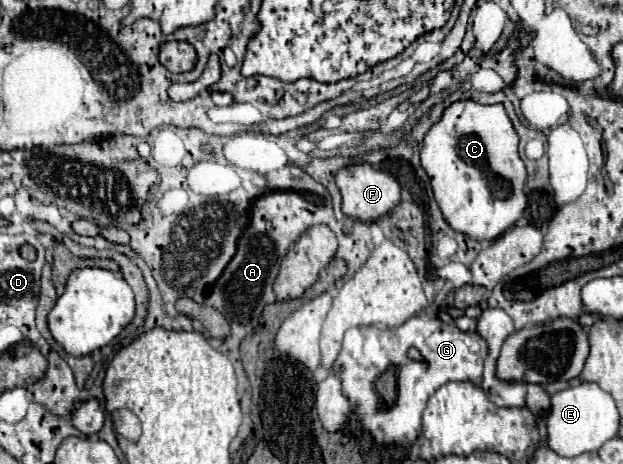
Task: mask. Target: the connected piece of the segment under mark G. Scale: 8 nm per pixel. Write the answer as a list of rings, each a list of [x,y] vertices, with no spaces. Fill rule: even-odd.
[[[412,317],[406,323],[392,329],[378,327],[354,327],[348,329],[342,341],[340,355],[334,363],[334,375],[342,381],[342,391],[354,405],[358,423],[380,445],[398,443],[410,447],[422,431],[422,411],[430,393],[448,381],[482,383],[482,339],[478,333],[464,333],[456,325],[442,323],[440,319]],[[416,347],[422,353],[422,361],[412,361],[408,349]],[[388,369],[396,371],[398,397],[392,407],[378,405],[374,397],[374,379]]]

